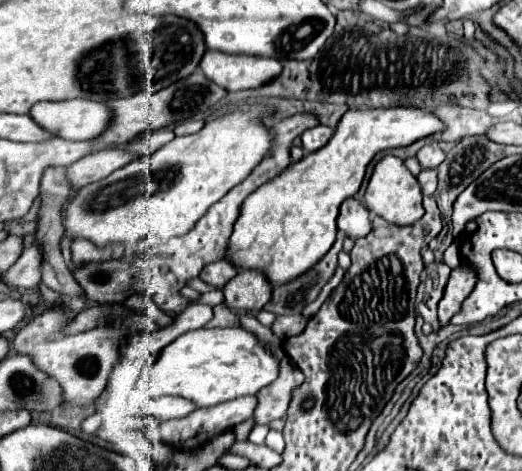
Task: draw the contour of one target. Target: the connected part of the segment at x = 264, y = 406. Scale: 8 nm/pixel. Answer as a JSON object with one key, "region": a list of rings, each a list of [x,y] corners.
{"region":[[[288,356],[282,358],[280,362],[280,376],[276,378],[276,382],[272,382],[270,386],[262,388],[256,398],[256,410],[254,410],[254,422],[256,424],[268,424],[276,418],[284,418],[292,392],[304,382],[304,374],[302,370],[298,370],[296,362],[290,360]]]}

